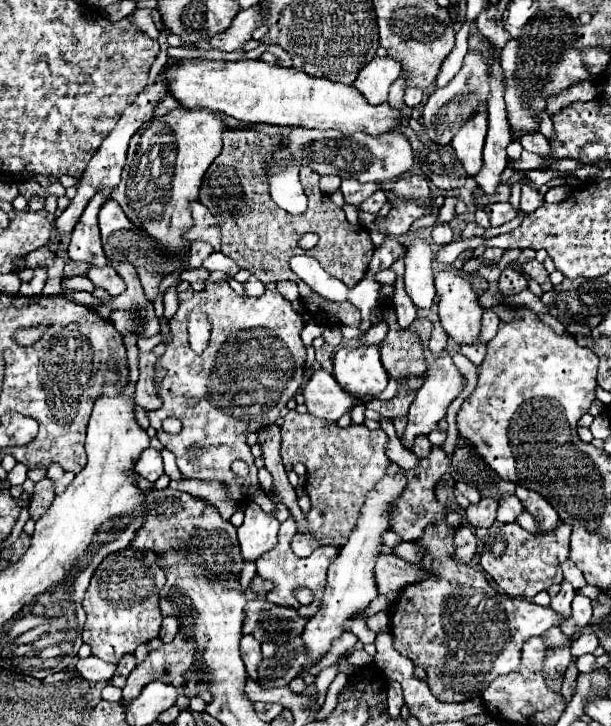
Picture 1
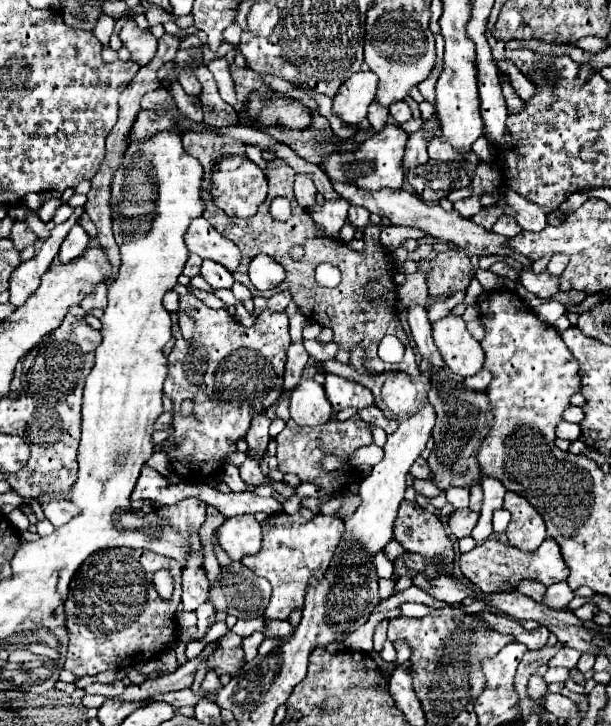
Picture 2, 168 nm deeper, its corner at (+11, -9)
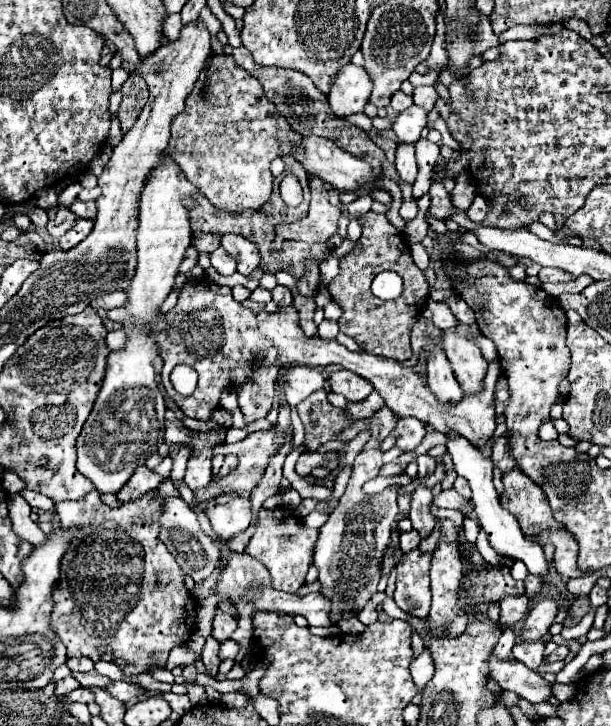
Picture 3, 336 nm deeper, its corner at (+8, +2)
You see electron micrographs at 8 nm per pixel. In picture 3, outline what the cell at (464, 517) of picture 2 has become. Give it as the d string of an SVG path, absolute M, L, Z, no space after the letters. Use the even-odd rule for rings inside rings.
M443 490L443 492L433 500L433 504L435 504L435 506L439 506L439 508L463 510L463 508L469 504L469 500L467 500L467 498L463 498L463 496L459 496L455 490Z

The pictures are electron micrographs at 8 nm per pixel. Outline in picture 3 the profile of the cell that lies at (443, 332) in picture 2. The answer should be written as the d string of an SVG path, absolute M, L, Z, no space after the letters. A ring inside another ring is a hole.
M457 322L457 326L447 328L441 334L445 354L451 360L455 378L461 384L463 392L479 392L481 380L487 372L487 362L483 360L481 350L471 334L479 334L477 324L463 322Z

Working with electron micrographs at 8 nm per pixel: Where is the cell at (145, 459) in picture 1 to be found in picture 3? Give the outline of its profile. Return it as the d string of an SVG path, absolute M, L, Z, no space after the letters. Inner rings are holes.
M139 466L139 468L135 470L135 474L131 476L131 480L119 490L117 498L119 498L121 502L135 500L135 498L139 498L139 496L155 490L163 480L165 480L165 478L163 478L161 474L149 470L147 466Z

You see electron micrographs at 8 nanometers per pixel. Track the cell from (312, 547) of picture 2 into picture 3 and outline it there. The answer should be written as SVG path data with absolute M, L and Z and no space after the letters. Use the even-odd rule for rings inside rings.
M261 508L257 516L255 534L247 542L245 552L267 566L267 570L271 572L275 590L297 594L299 588L305 584L305 576L313 560L313 548L317 544L317 536L319 536L319 530L307 528L293 508L273 508L273 510Z

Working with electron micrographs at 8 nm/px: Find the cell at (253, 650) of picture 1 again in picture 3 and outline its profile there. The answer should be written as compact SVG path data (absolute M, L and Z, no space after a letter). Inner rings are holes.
M217 610L215 620L213 620L213 638L217 642L225 642L225 640L231 638L231 634L235 632L235 628L237 628L237 620L231 618L229 614Z

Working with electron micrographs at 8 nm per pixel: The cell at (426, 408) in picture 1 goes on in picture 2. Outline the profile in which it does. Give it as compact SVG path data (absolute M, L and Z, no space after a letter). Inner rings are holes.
M426 405L416 415L406 419L406 423L400 423L398 429L392 435L388 435L382 461L378 465L374 465L372 475L366 477L358 487L358 493L362 495L362 505L358 507L358 511L350 519L344 521L344 525L346 525L346 533L358 537L360 547L368 555L376 555L392 539L394 519L396 519L398 507L404 499L404 493L406 493L406 477L410 473L412 463L426 449L426 441L432 435L434 421L436 421L436 413L434 413L432 405Z

